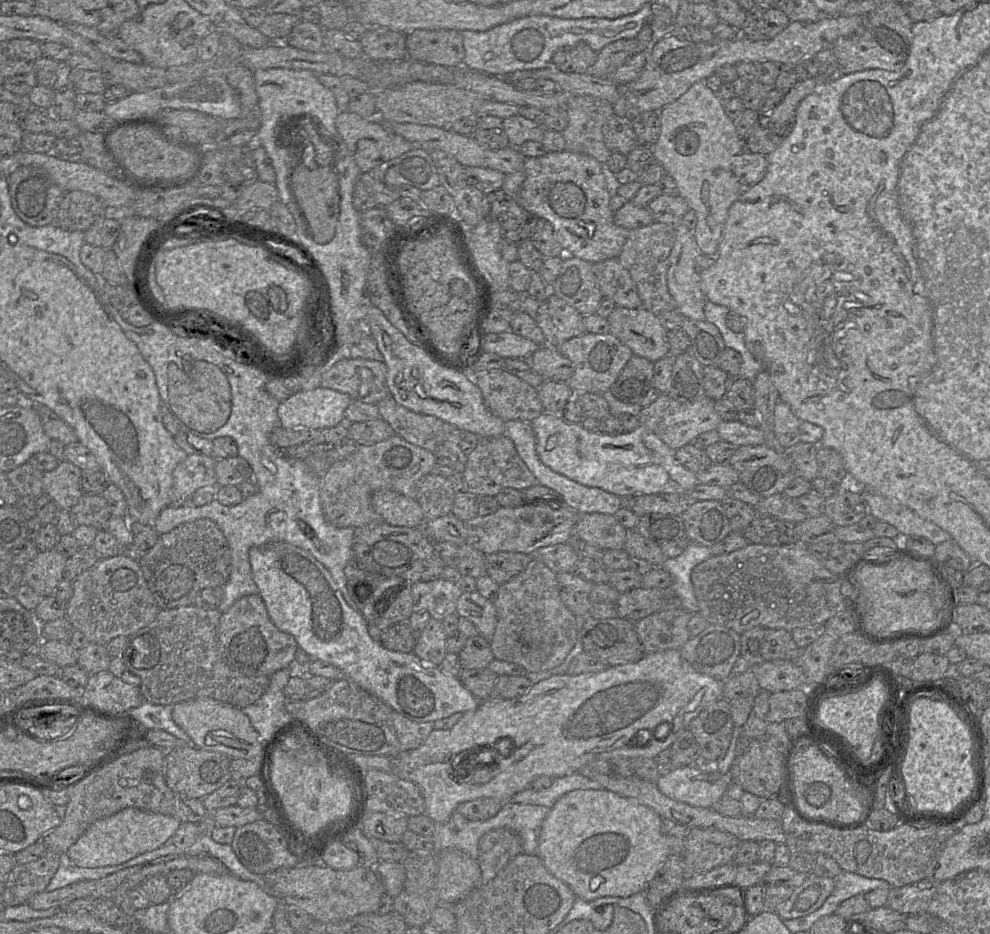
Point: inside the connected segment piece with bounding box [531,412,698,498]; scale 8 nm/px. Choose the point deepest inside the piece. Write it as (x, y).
(637, 462)

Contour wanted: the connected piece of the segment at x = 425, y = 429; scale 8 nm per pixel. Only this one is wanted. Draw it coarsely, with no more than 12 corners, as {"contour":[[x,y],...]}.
{"contour":[[390,395],[380,418],[409,443],[447,457],[463,473],[461,430],[415,413]]}

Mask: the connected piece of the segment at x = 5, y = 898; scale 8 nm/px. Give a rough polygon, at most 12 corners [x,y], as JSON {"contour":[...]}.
{"contour":[[60,854],[16,864],[1,901],[26,904],[44,892],[59,867]]}

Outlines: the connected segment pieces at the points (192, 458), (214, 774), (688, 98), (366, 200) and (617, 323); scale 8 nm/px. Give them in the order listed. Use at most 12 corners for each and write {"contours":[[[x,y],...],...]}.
{"contours":[[[188,454],[173,471],[170,506],[217,485],[216,459]],[[188,745],[166,752],[166,783],[203,800],[230,777],[231,758]],[[704,81],[659,111],[654,162],[715,256],[745,150]],[[361,173],[353,207],[362,213],[400,197],[420,201],[412,186],[389,187]],[[616,306],[609,331],[651,362],[670,354],[667,331],[644,307]]]}

